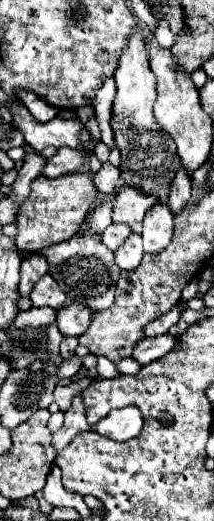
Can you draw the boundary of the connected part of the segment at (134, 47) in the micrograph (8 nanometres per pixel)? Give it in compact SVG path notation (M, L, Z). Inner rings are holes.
M135 27L135 35L131 35L131 43L119 61L119 71L115 73L117 95L111 107L111 129L115 137L115 145L121 153L121 179L125 185L139 187L143 191L155 191L159 195L159 203L167 203L167 187L171 187L171 179L175 177L175 167L179 167L181 159L175 149L175 141L161 125L155 121L153 103L155 103L155 75L149 71L149 59L145 49L145 31Z

